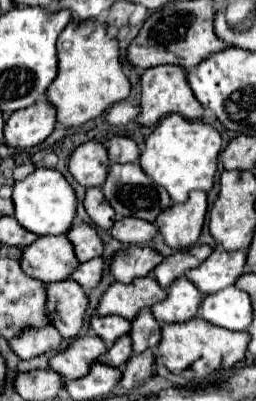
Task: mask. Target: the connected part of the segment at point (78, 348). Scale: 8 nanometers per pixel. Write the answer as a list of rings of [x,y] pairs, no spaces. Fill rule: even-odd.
[[[85,334],[79,338],[73,338],[71,344],[57,352],[49,360],[49,368],[55,370],[63,380],[75,380],[87,374],[89,364],[95,362],[103,352],[107,350],[105,342],[93,334]]]

